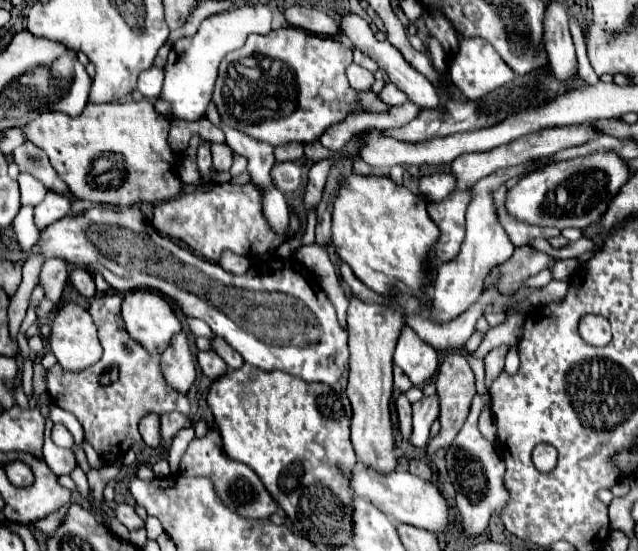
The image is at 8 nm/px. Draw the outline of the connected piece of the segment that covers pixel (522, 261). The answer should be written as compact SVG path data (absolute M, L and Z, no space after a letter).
M517 247L513 257L507 263L493 269L493 273L487 279L487 287L495 279L501 277L501 285L499 285L501 293L513 295L527 277L539 273L541 269L545 269L549 265L553 265L553 259L549 255L545 255L533 247Z

